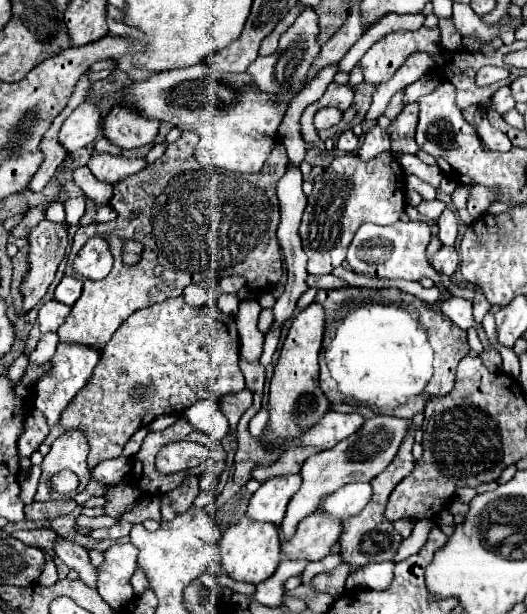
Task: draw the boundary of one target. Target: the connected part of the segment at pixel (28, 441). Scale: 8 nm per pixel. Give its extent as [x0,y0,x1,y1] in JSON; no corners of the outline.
[18,408,48,456]

